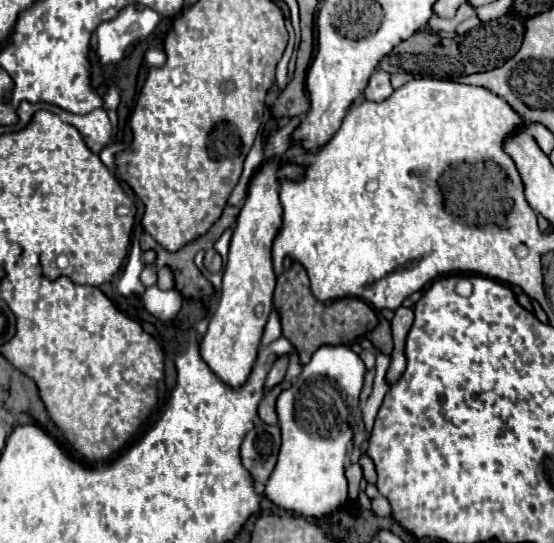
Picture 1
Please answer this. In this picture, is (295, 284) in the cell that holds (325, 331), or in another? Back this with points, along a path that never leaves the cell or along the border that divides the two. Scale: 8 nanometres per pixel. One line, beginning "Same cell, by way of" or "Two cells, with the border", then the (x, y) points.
Same cell, by way of (308, 309)

